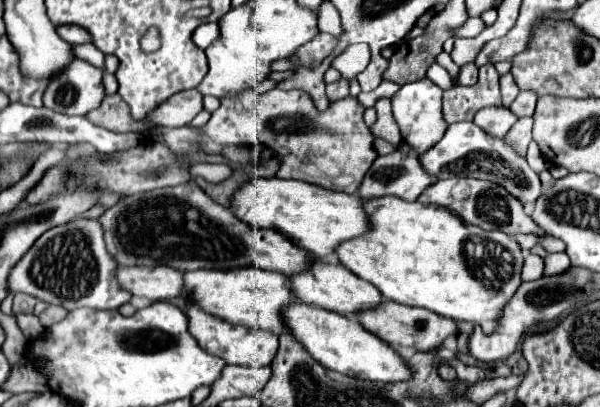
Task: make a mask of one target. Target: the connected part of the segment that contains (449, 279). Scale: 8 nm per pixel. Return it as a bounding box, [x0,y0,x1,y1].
[336,195,524,333]

